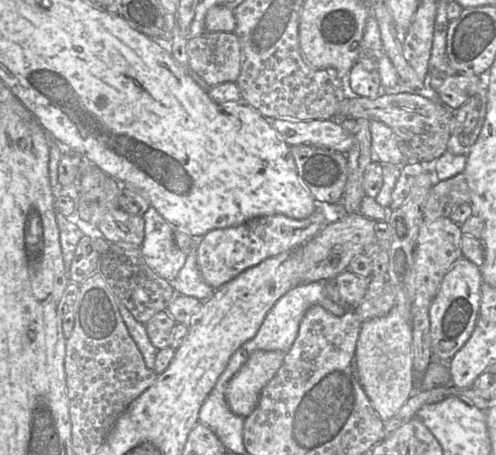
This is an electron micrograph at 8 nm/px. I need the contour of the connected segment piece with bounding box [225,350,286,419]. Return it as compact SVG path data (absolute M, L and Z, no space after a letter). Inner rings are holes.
M254 351L238 373L228 382L225 399L230 410L241 418L255 409L261 391L283 363L283 351Z

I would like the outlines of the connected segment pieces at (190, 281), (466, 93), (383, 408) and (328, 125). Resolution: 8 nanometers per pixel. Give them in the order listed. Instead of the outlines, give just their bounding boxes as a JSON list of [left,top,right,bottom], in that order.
[[170,247,215,301],[437,74,480,111],[355,306,414,423],[270,119,354,154]]

